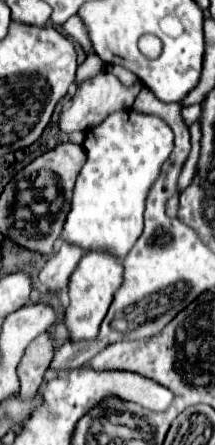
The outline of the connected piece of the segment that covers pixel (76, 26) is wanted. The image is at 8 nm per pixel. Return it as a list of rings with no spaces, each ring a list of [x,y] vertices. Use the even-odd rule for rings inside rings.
[[[71,16],[65,24],[63,24],[63,30],[67,36],[71,36],[75,42],[81,44],[85,56],[91,56],[93,54],[93,48],[91,48],[91,42],[87,40],[87,34],[83,32],[83,24],[79,20],[79,16]]]

